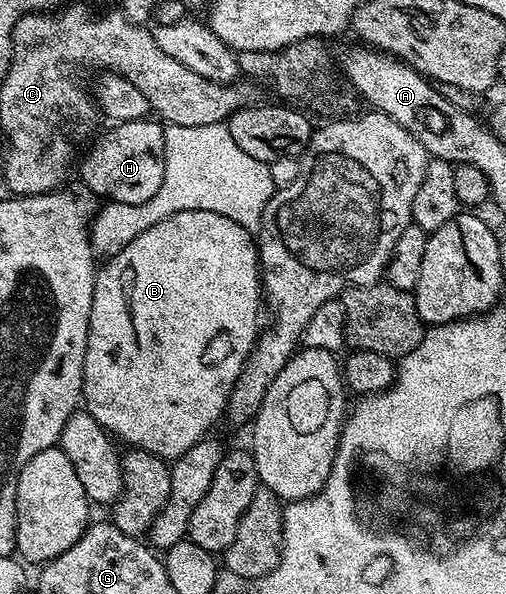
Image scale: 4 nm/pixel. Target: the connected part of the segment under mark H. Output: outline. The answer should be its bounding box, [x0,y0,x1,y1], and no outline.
[78,118,164,204]

